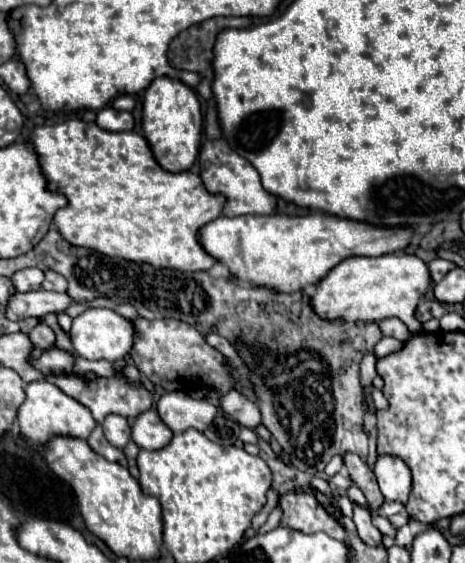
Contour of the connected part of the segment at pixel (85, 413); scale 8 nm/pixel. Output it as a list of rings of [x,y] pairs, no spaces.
[[[35,380],[25,386],[25,402],[19,406],[19,426],[21,434],[27,436],[31,442],[47,442],[49,436],[53,434],[67,434],[67,436],[77,436],[77,438],[87,438],[95,426],[95,420],[91,416],[91,410],[77,402],[75,398],[67,396],[61,388],[47,380]]]

